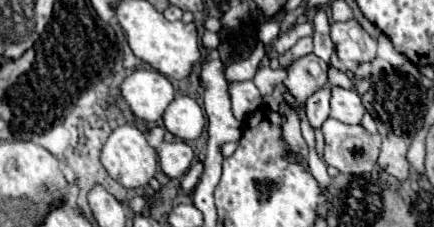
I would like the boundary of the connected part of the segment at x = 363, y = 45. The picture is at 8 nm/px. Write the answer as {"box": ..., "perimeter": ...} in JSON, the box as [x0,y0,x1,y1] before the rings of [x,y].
{"box":[329,20,377,72],"perimeter":[[[357,20],[333,22],[331,24],[331,40],[335,44],[335,52],[337,54],[331,56],[329,66],[337,68],[337,70],[345,70],[347,68],[347,70],[355,72],[355,68],[361,62],[375,60],[377,42],[359,26]]]}

